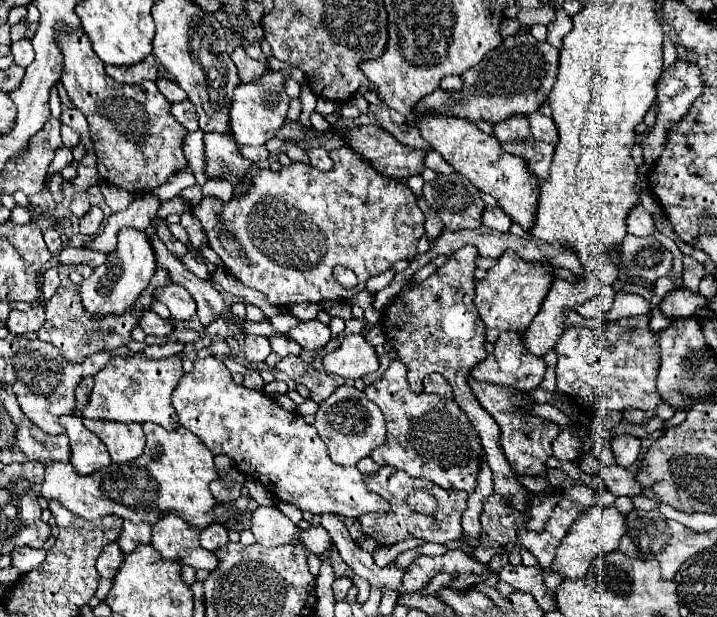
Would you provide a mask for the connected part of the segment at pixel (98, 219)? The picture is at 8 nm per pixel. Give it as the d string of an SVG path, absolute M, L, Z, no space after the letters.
M92 207L82 219L80 219L80 233L82 235L96 235L100 231L100 225L104 221L104 213L98 207Z

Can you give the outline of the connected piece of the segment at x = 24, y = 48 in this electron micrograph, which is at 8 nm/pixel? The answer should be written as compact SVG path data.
M26 37L22 41L12 43L12 55L14 55L14 63L20 67L28 67L32 63L32 39Z

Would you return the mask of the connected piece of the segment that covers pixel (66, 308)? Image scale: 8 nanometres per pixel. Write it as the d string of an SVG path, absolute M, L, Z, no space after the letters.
M60 265L60 279L62 279L62 285L58 287L58 291L52 295L52 299L46 303L46 321L42 325L42 329L36 331L36 337L40 341L46 341L46 343L52 343L60 355L70 361L70 363L82 363L86 357L90 357L92 353L98 353L98 351L112 351L116 347L122 347L122 345L128 345L132 341L132 329L138 325L138 317L150 309L150 303L154 301L152 299L152 291L156 287L162 287L162 285L168 285L170 279L168 279L168 271L164 269L158 269L156 275L152 277L152 283L148 285L148 289L144 291L144 295L140 295L140 307L136 307L136 311L130 311L128 315L120 315L120 317L114 317L114 315L108 315L108 319L88 319L88 315L84 315L84 307L80 303L80 285L74 283L70 279L70 273L76 271L80 273L80 277L90 277L92 275L92 267L88 265Z

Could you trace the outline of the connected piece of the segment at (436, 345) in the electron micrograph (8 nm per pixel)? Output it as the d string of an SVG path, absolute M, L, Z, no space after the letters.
M466 245L460 251L452 253L452 257L434 271L426 281L418 283L406 283L398 297L382 311L382 329L386 335L386 341L396 351L398 359L408 367L408 383L414 393L424 391L424 377L430 373L440 373L448 379L448 383L454 389L454 401L462 407L462 411L472 419L472 425L480 431L482 447L484 447L484 459L492 469L494 475L494 493L506 495L512 499L512 503L522 511L526 507L526 489L518 483L514 477L514 471L510 469L504 451L498 443L500 427L480 407L476 397L472 395L472 389L466 383L466 377L470 373L470 367L486 359L486 333L484 333L484 321L478 321L478 311L472 303L474 299L474 271L476 271L476 257L478 249L474 245Z

